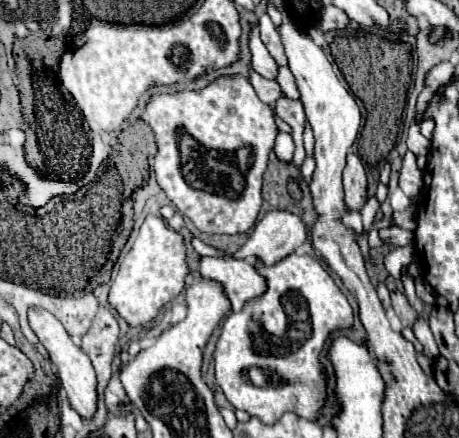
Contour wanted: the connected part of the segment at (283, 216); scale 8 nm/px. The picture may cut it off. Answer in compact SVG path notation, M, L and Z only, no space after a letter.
M282 210L268 212L254 228L246 244L232 254L236 260L248 260L250 256L262 260L264 264L276 264L284 256L296 252L298 246L306 242L304 222Z

